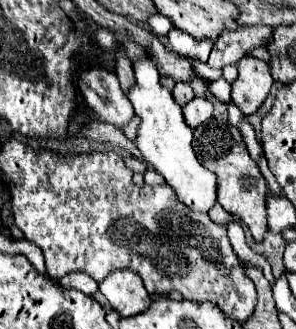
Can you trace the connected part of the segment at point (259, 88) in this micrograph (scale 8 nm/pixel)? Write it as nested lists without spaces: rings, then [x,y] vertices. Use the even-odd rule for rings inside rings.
[[[251,56],[241,58],[237,66],[239,78],[231,84],[231,102],[237,104],[245,116],[251,116],[267,98],[273,78],[269,74],[269,64]]]

